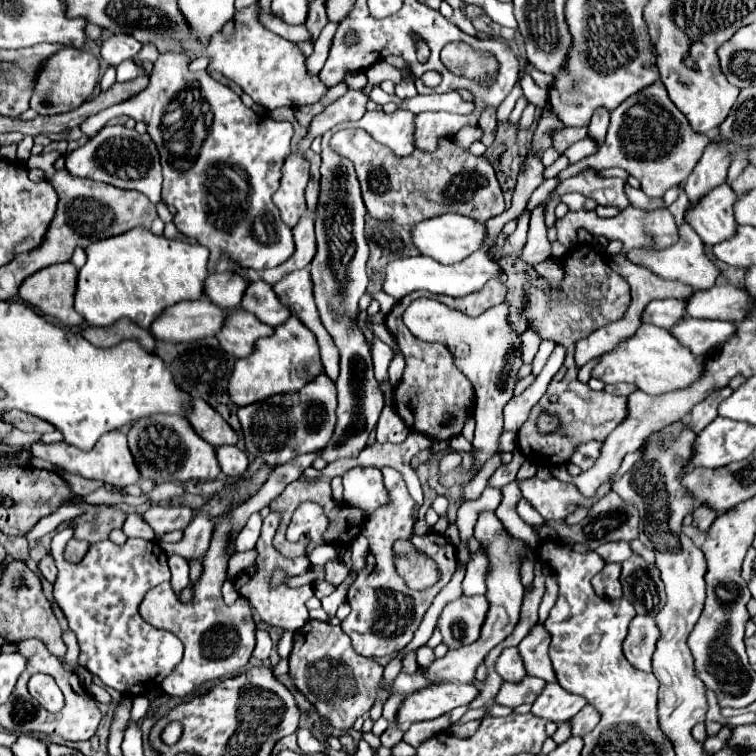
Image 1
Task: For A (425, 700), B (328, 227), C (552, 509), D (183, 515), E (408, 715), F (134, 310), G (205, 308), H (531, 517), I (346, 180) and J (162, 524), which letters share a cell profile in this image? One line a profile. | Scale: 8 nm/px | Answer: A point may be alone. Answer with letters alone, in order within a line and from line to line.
A E
B I
C
D J
F
G
H

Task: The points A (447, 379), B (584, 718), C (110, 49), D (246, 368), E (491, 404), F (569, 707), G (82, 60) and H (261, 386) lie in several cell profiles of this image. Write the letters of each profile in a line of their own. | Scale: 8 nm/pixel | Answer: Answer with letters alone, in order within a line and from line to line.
A
B
C
D H
E
F
G

